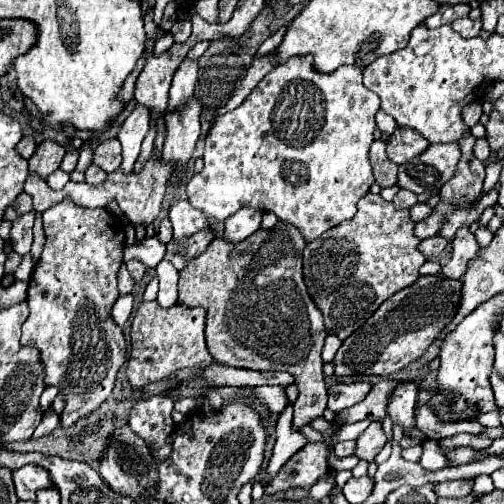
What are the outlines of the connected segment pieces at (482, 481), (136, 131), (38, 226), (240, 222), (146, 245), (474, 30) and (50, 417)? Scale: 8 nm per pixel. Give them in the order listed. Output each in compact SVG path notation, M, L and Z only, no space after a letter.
M480 475L475 478L475 484L471 494L476 497L482 497L492 492L495 489L493 482L491 482L490 475Z
M138 105L128 119L122 123L120 131L118 131L118 141L122 143L122 171L130 173L138 153L140 153L140 143L144 141L148 127L150 125L150 109L144 109L142 105Z
M36 212L35 214L35 221L33 225L33 244L31 247L31 254L34 257L34 260L37 261L40 257L40 254L43 250L46 237L43 229L43 222L42 222L42 214L40 212Z
M240 209L224 223L224 239L230 243L244 241L260 229L260 221L262 213L258 213L256 209Z
M146 237L142 243L138 245L130 245L124 249L124 261L130 261L130 259L138 259L142 261L146 267L156 267L162 257L164 257L164 245L158 241L158 237Z
M458 19L458 21L454 21L452 23L452 29L456 31L456 33L460 33L462 37L474 37L474 35L478 35L480 33L480 29L482 29L482 21L478 19L478 21L472 21L472 19Z
M48 409L48 411L44 413L42 423L36 427L36 431L34 431L32 437L44 437L44 433L52 433L58 425L60 425L60 417Z

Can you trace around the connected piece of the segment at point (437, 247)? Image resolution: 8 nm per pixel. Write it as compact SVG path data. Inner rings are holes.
M436 235L436 237L424 239L424 241L420 243L420 251L422 251L428 259L432 259L432 257L440 257L440 255L444 253L444 249L446 249L448 243L450 243L450 239Z

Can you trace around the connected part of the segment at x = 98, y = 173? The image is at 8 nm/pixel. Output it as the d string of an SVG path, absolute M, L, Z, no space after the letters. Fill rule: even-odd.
M90 165L84 175L86 175L86 183L88 185L100 185L102 181L106 181L106 173L96 165Z

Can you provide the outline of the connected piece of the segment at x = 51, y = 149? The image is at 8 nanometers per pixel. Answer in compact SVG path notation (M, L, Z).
M44 141L38 145L36 155L30 157L30 173L38 173L44 181L48 175L52 175L64 157L64 147L60 147L54 141Z

